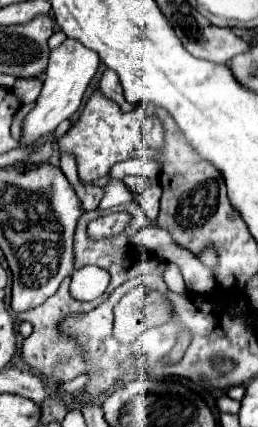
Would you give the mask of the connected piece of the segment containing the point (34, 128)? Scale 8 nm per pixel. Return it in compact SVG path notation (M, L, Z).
M66 38L58 48L52 50L50 64L46 68L46 80L44 80L42 92L36 100L34 110L24 120L24 138L20 140L22 146L28 146L36 138L40 138L42 134L54 130L62 120L70 118L78 110L78 106L82 102L82 96L84 96L90 80L94 78L98 66L100 66L100 58L96 56L96 52L92 52L90 48L80 44L78 40Z

